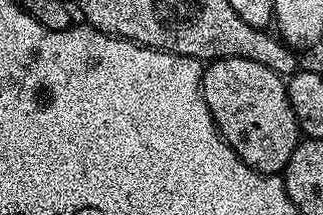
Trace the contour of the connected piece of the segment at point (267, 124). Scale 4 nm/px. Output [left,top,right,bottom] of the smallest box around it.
[200,56,302,176]

